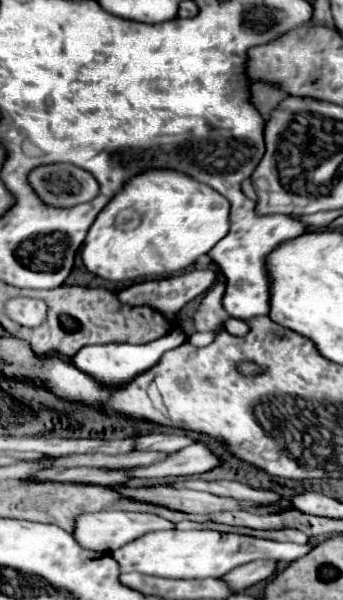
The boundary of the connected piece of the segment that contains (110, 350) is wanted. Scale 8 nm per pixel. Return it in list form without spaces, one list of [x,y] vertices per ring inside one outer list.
[[[174,328],[172,332],[164,334],[158,340],[152,340],[148,344],[94,344],[94,346],[84,346],[74,354],[74,364],[82,368],[84,372],[90,372],[96,380],[102,384],[126,384],[126,380],[132,380],[138,376],[138,372],[144,372],[144,368],[150,368],[160,360],[160,356],[172,348],[178,348],[186,340],[186,334],[180,328]]]

